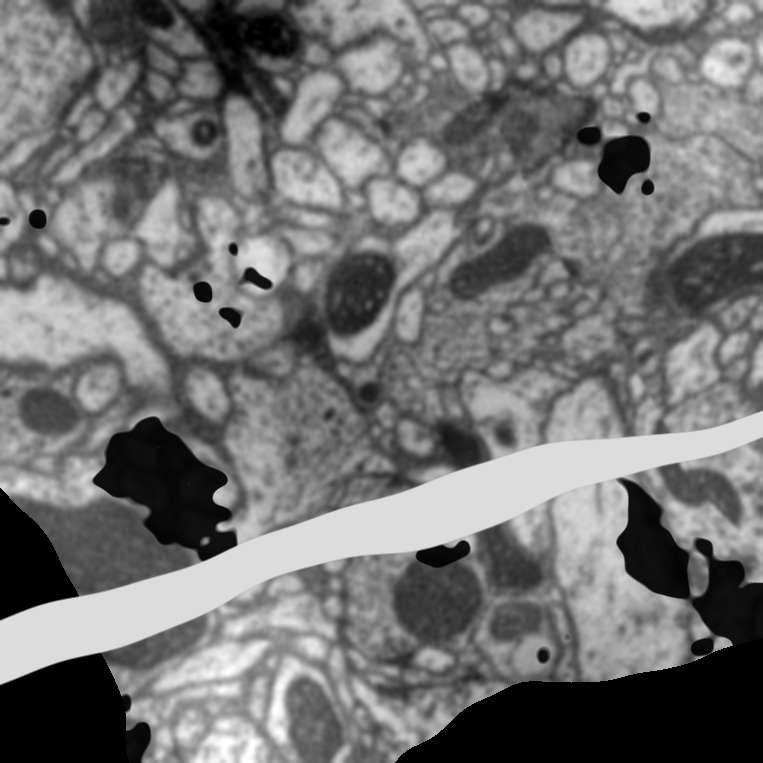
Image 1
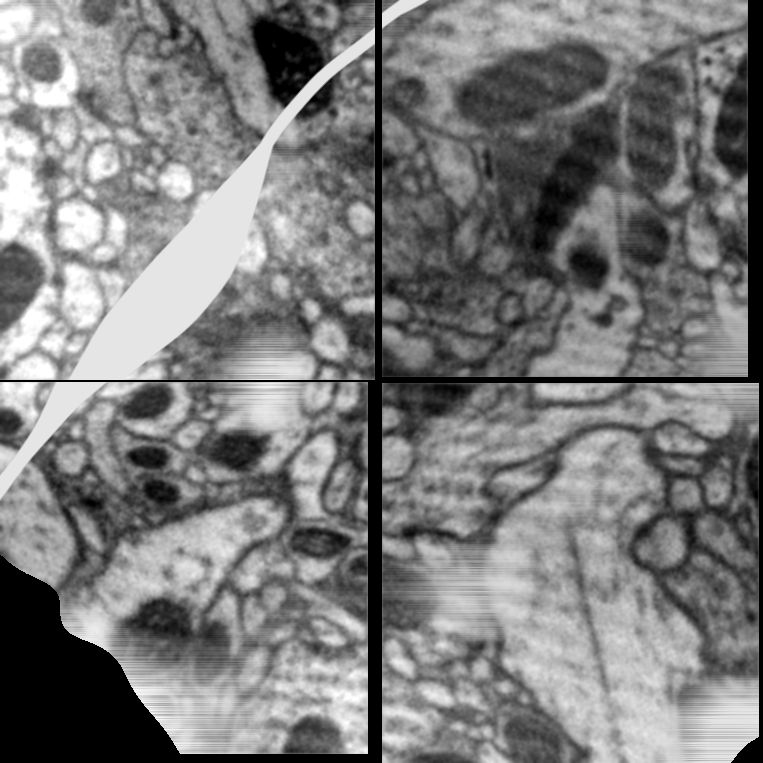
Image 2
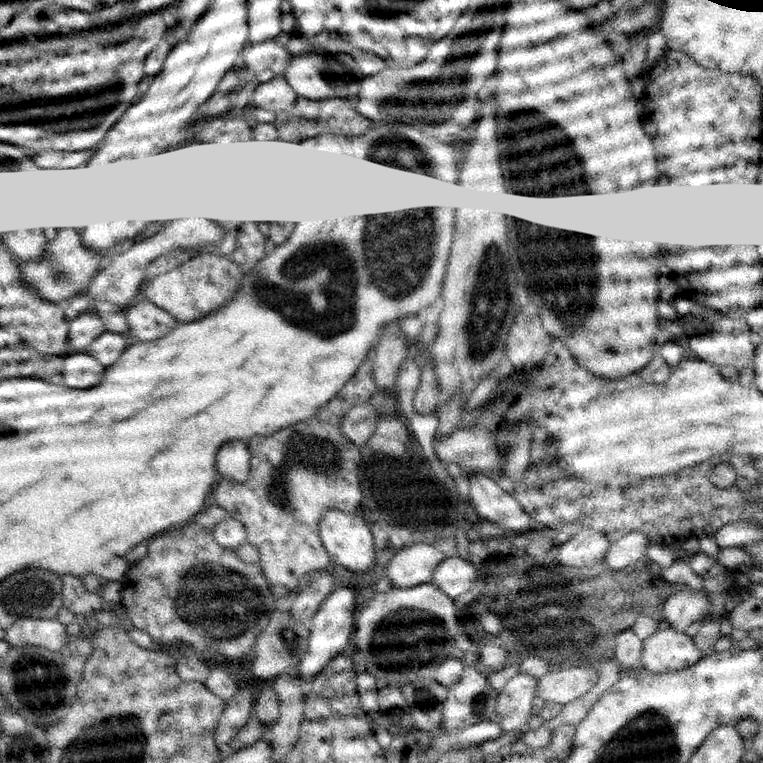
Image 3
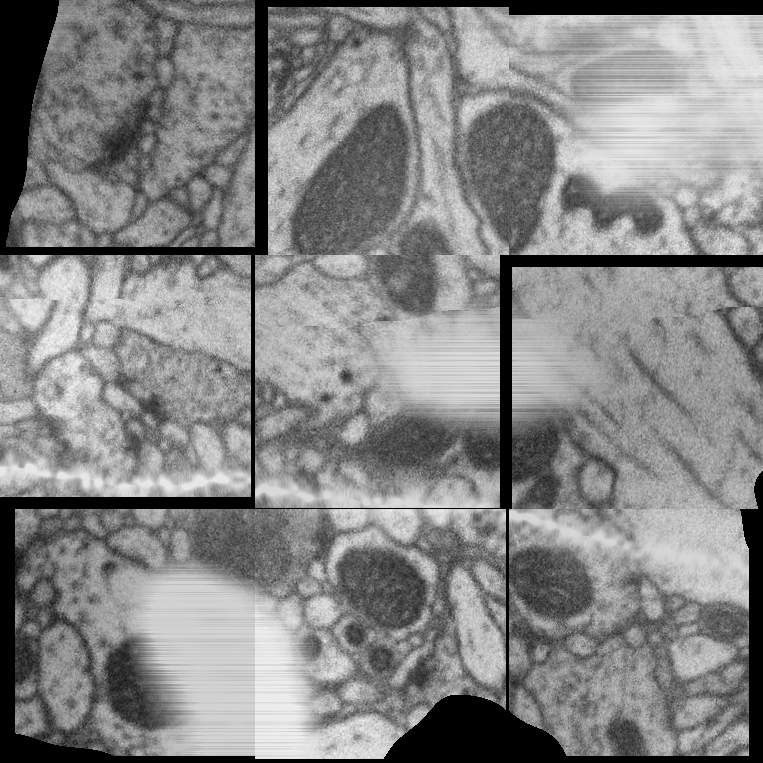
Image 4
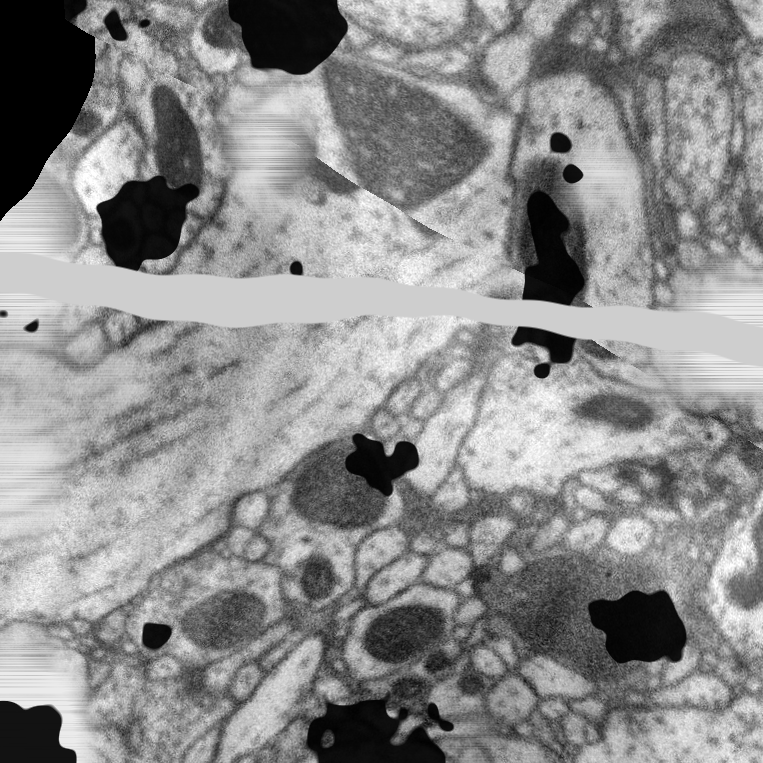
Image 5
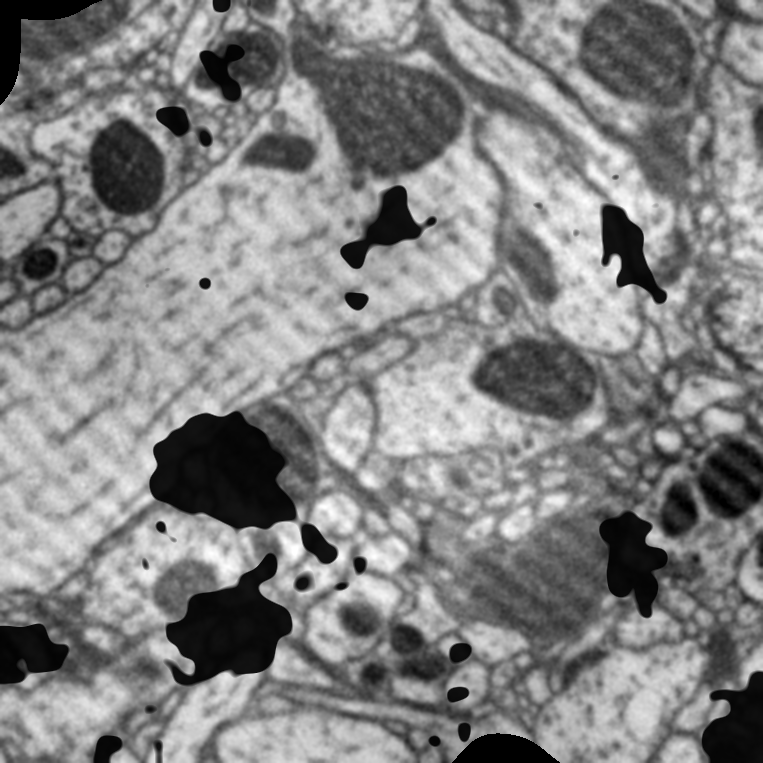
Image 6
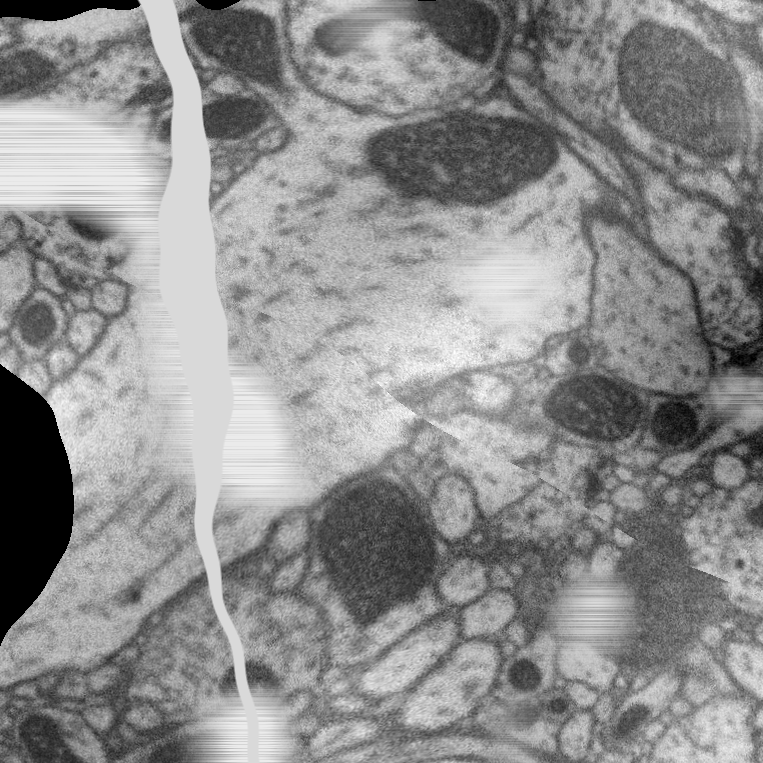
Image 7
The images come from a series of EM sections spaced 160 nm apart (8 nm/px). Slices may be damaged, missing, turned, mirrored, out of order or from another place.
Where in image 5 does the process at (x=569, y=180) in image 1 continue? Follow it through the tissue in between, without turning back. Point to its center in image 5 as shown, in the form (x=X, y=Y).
(x=582, y=537)

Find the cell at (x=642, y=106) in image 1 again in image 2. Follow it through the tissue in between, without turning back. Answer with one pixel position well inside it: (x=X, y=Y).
(x=103, y=162)

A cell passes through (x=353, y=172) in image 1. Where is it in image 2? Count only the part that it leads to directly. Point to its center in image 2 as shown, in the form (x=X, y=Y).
(x=257, y=435)

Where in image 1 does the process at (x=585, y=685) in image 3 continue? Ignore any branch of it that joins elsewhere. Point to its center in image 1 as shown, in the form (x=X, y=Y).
(x=540, y=28)

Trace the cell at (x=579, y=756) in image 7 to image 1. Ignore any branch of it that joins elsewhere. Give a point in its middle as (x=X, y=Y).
(x=468, y=64)

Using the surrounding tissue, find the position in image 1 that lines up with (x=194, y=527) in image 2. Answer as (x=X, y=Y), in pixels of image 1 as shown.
(x=228, y=39)

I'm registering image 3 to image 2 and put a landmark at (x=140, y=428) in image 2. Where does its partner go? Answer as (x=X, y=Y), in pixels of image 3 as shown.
(x=463, y=696)

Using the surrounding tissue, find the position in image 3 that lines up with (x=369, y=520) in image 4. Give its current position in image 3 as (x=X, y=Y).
(x=419, y=591)

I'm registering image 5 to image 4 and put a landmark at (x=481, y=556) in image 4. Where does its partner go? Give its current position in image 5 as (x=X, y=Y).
(x=312, y=596)

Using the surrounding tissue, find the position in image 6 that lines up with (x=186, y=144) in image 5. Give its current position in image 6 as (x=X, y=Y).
(x=139, y=173)

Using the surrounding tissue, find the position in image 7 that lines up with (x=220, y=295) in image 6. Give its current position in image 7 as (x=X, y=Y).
(x=275, y=340)

